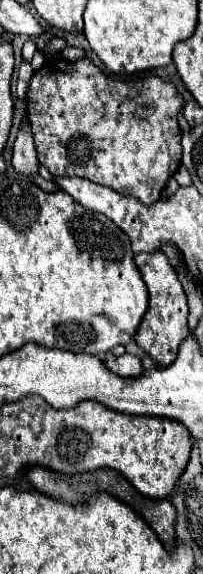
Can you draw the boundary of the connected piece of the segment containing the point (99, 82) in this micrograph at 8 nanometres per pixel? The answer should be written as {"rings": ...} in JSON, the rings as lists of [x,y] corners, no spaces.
{"rings":[[[47,58],[45,64],[33,74],[25,100],[37,158],[53,176],[87,178],[95,184],[109,186],[123,196],[133,196],[141,204],[149,206],[161,198],[167,180],[181,164],[181,128],[177,112],[183,98],[171,82],[165,82],[159,76],[113,80],[105,76],[89,58],[77,62]]]}

